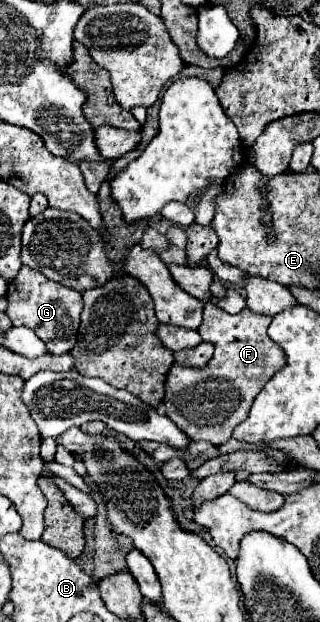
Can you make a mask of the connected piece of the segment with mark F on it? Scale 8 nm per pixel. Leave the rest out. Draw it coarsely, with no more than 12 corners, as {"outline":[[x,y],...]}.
{"outline":[[205,304],[203,368],[171,370],[165,414],[223,444],[285,364],[269,316]]}

